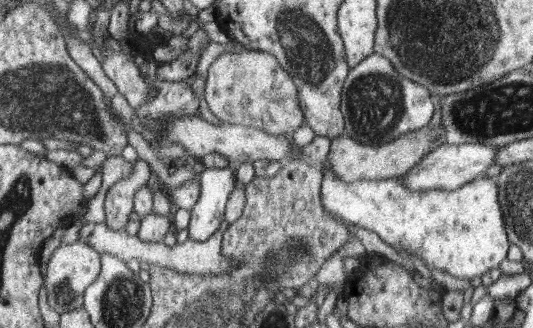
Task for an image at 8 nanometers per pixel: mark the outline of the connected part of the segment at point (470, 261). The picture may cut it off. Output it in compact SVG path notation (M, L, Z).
M327 162L323 174L325 179L322 180L322 203L326 205L326 211L330 211L335 218L342 218L353 225L377 233L384 243L397 251L406 251L414 256L420 256L429 269L438 268L456 278L471 281L473 278L482 277L492 269L499 268L501 262L506 259L509 241L502 206L498 202L496 178L478 177L453 191L412 192L410 188L406 188L406 182L401 178L360 180L346 184L336 173L331 172Z

